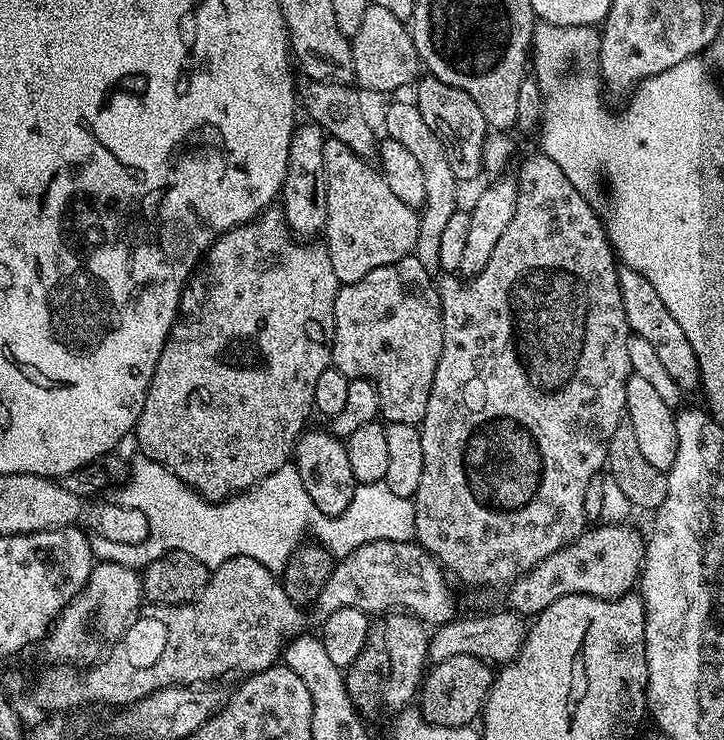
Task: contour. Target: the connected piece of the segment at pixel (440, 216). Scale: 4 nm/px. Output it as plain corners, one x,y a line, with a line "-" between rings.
415,103
390,105
388,113
384,116
384,128
387,138
393,139
394,142
402,142
402,146
406,146
406,150
410,150
414,158
418,158
422,178
426,178
426,198
424,207
418,212
420,229
414,254
418,262
422,262
425,270
433,274
439,273
441,266
438,262
438,253
441,248
442,234
446,231
446,222
450,222
450,218
454,218
454,214
458,211
456,199
460,196
461,185
451,170
448,152
443,142
434,130
426,126
426,121
416,109

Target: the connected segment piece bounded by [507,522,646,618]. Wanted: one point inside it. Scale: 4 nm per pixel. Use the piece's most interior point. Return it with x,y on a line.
606,562

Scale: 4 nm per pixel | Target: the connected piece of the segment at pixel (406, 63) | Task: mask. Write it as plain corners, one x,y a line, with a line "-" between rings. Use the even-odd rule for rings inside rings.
369,3
366,18
362,18
362,26
358,26
358,34
351,37
352,65
356,71
355,83
365,93
396,92
421,75
420,55
412,41
409,25
403,20
394,18
390,10

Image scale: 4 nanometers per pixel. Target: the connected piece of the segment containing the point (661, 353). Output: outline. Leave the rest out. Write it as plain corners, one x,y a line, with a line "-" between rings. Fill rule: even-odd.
620,268
620,293
622,294
622,306
626,310
629,329
635,335
646,338
650,346
654,346
654,351
662,362
662,367
670,378
680,387
681,393
688,394
701,387
700,367
698,366
698,354
694,354
694,346
690,346
690,341
682,331
682,326
678,326
677,320
670,315
670,310
666,310
666,305
662,303
662,298
658,295
658,290
638,274
638,270
633,268

